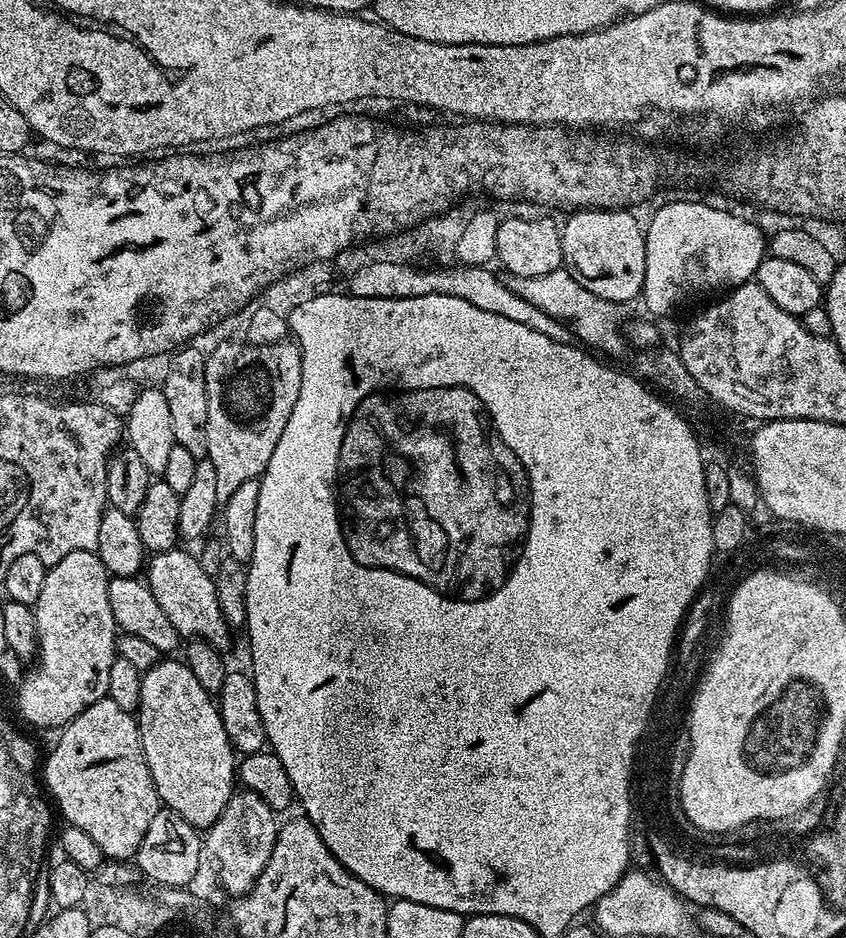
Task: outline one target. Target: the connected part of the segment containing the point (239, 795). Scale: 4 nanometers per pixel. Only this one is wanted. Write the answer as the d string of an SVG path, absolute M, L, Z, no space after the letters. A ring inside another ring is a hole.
M247 790L233 791L230 802L226 802L226 810L218 814L218 822L211 824L206 830L206 852L217 867L217 878L219 887L229 892L229 897L235 898L245 896L254 886L258 874L270 860L270 854L274 850L274 842L278 831L278 816L272 807L266 803L258 794Z

